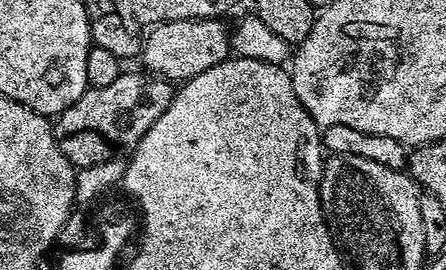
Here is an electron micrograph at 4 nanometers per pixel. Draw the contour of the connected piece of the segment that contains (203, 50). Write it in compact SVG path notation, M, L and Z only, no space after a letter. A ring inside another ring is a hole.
M205 17L199 21L176 19L153 26L145 34L142 43L140 61L151 69L155 78L171 83L185 83L196 75L216 67L231 56L230 33L225 20L216 17Z

